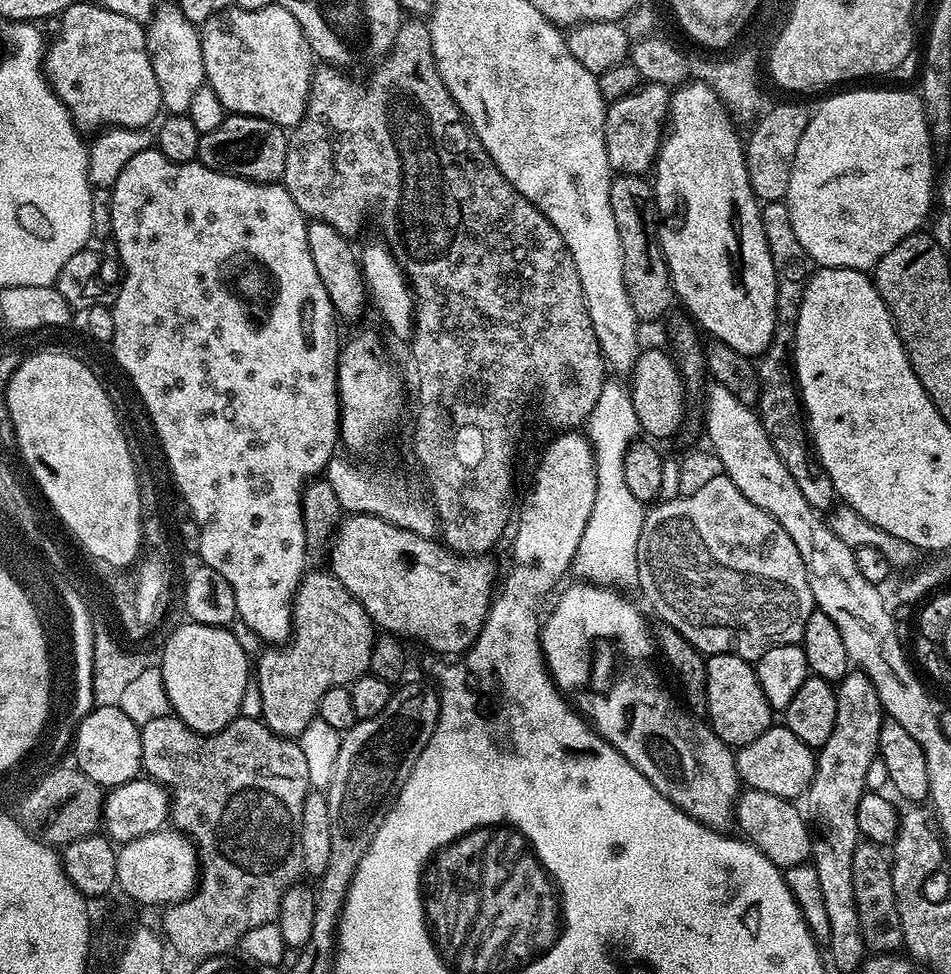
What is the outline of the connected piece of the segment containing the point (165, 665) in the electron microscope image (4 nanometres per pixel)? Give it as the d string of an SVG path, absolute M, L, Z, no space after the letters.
M184 622L181 630L173 636L167 652L159 657L158 667L162 674L162 682L166 686L171 711L190 730L209 736L222 730L231 720L241 715L243 694L250 683L250 656L227 627L215 628L205 624Z

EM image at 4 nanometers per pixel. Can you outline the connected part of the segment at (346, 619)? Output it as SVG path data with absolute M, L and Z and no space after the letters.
M308 570L305 571L304 579L301 580L296 587L296 595L292 598L292 635L283 646L268 646L259 653L260 661L254 664L254 683L261 692L261 717L265 726L278 736L287 736L289 738L299 738L302 730L306 730L306 726L311 720L317 719L316 711L318 710L318 702L322 702L322 694L326 694L326 690L337 686L347 686L352 681L365 675L370 666L370 650L372 649L372 641L374 639L374 625L372 619L366 614L366 610L357 600L351 596L346 590L346 586L342 586L342 582L338 582L338 578L333 576L328 570Z

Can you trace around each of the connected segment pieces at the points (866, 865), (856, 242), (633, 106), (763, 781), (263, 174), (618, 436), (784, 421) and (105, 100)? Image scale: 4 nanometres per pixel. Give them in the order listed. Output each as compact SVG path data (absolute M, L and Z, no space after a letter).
M861 842L856 845L854 850L854 902L858 906L858 923L862 926L865 949L876 954L895 953L904 942L902 918L898 918L898 902L894 894L892 866L885 849L879 844Z
M856 86L853 92L840 92L837 96L832 96L829 100L824 100L820 104L817 112L813 111L808 118L808 125L802 134L802 138L798 142L798 150L794 154L794 166L790 170L790 186L788 187L788 195L786 203L790 210L790 226L794 226L794 235L797 236L798 242L802 242L802 247L806 250L806 254L810 254L813 265L820 268L858 268L861 270L875 269L876 263L886 255L890 250L894 250L894 246L898 246L898 242L905 240L910 234L921 231L925 227L926 221L929 219L928 207L930 209L934 204L934 149L932 146L932 136L928 133L928 123L926 122L926 114L924 113L924 103L920 101L919 95L915 91L912 92L895 92L892 88L860 88L864 86Z
M641 83L636 91L611 101L604 114L604 141L608 166L613 173L644 176L653 171L660 141L666 135L668 105L672 103L669 85Z
M787 726L767 728L758 734L758 738L754 738L754 742L739 745L734 755L741 785L781 796L783 800L795 801L796 796L803 797L816 773L816 752L809 744L799 740Z
M228 114L225 117L225 120L218 121L209 132L207 130L201 131L198 154L196 155L198 163L224 178L251 180L254 184L275 184L283 181L289 133L266 118L237 116L235 114Z
M616 378L605 379L602 394L598 394L598 402L594 402L594 410L590 410L586 421L586 435L592 446L592 457L596 460L596 493L594 494L594 510L590 510L590 518L586 522L586 530L582 530L582 542L578 542L578 550L572 558L571 571L577 572L581 581L611 586L617 590L629 590L642 580L640 563L638 562L638 538L642 534L642 522L646 515L645 501L634 498L626 487L626 470L624 459L626 450L641 435L638 414L634 414L632 397L629 389L624 388Z
M776 330L775 338L757 361L760 390L756 413L763 424L763 429L766 430L770 444L774 450L777 450L779 458L790 471L790 476L797 483L798 490L805 495L806 502L811 504L812 500L828 500L833 507L837 497L836 491L830 476L815 460L810 445L806 416L792 365L794 341L795 333L784 336L781 331Z
M73 2L65 12L60 13L58 23L60 23L60 33L57 34L53 44L51 41L47 45L42 71L48 79L52 93L64 103L66 110L72 115L72 121L77 129L87 134L109 126L148 128L151 120L155 121L161 115L162 105L158 78L154 78L154 70L150 66L148 57L145 25L134 22L134 18L114 14L114 10L106 10L99 2L92 4Z

